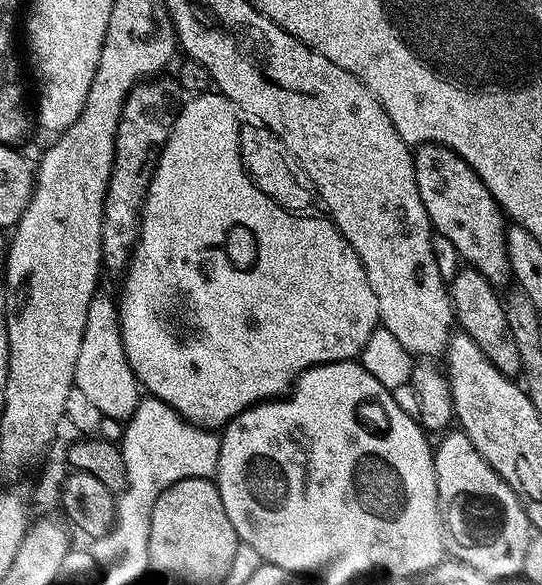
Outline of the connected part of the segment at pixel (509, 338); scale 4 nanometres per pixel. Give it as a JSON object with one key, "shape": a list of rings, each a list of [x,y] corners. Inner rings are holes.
{"shape":[[[461,267],[453,281],[451,277],[447,288],[456,324],[467,335],[471,335],[475,343],[479,343],[479,351],[483,351],[483,355],[487,355],[487,359],[491,359],[491,363],[503,371],[503,375],[516,378],[521,373],[519,349],[515,345],[515,335],[508,327],[502,294],[478,269],[472,267]]]}

